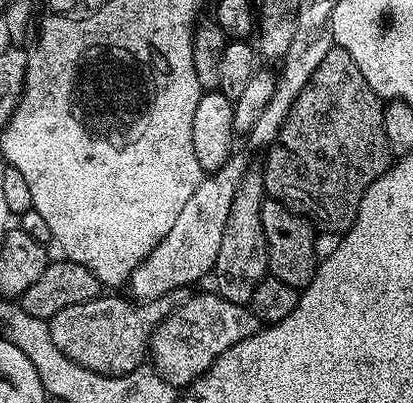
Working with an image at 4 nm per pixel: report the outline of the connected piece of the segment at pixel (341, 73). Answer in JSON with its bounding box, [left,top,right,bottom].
[261,47,392,232]

